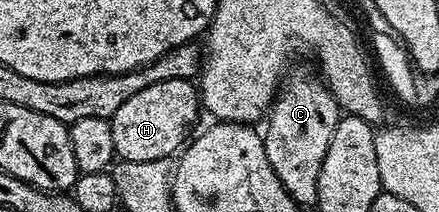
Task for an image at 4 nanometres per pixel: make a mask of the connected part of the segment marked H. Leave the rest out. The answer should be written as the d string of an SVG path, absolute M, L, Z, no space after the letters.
M174 78L165 80L161 84L149 84L149 88L141 88L137 96L125 100L125 104L121 104L121 108L117 108L117 112L109 119L113 128L116 155L125 162L170 159L188 141L192 133L191 125L194 124L198 114L201 114L201 99L198 85L192 79Z

